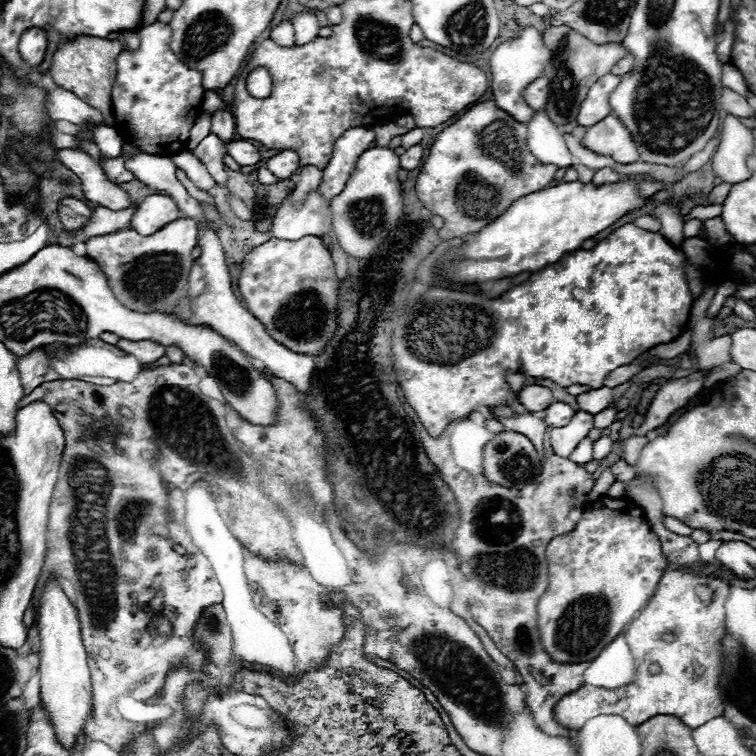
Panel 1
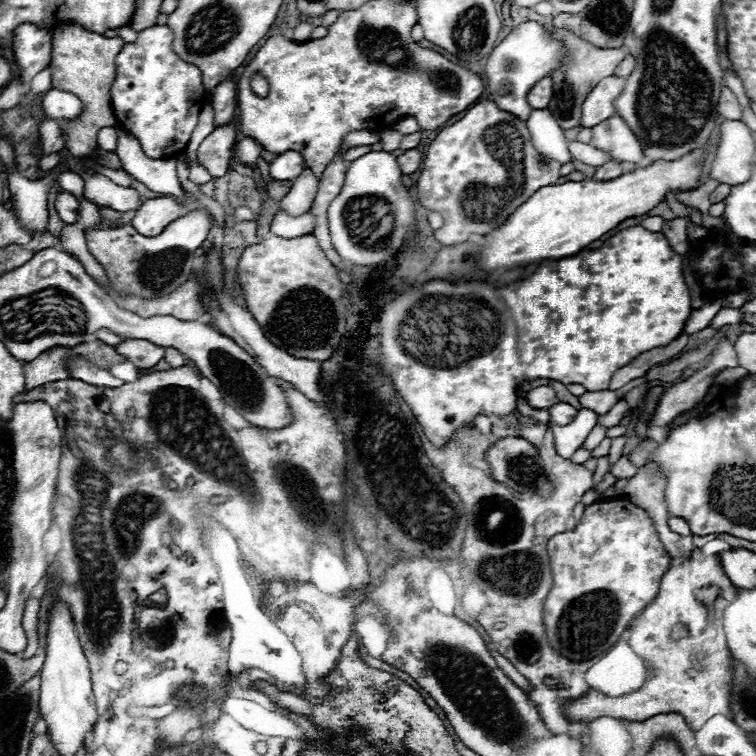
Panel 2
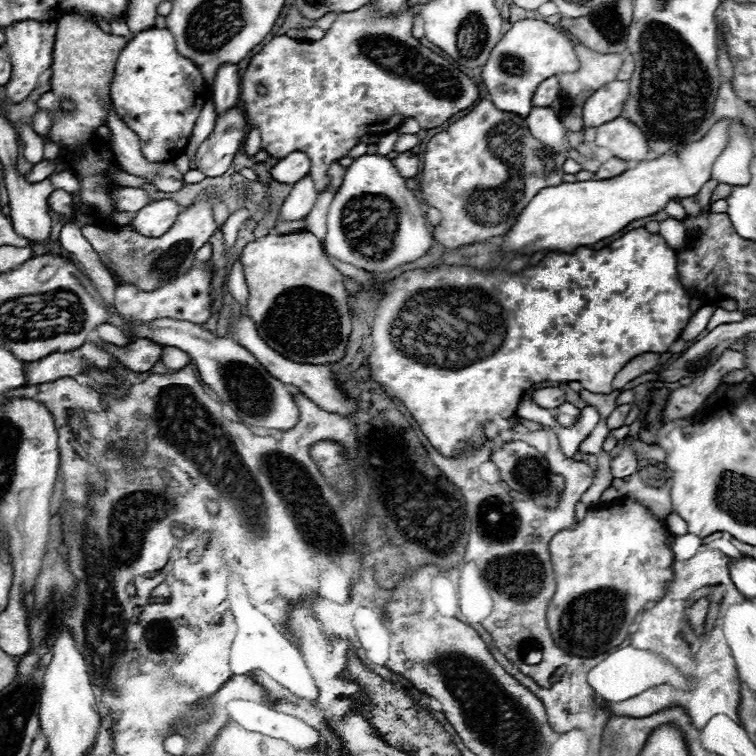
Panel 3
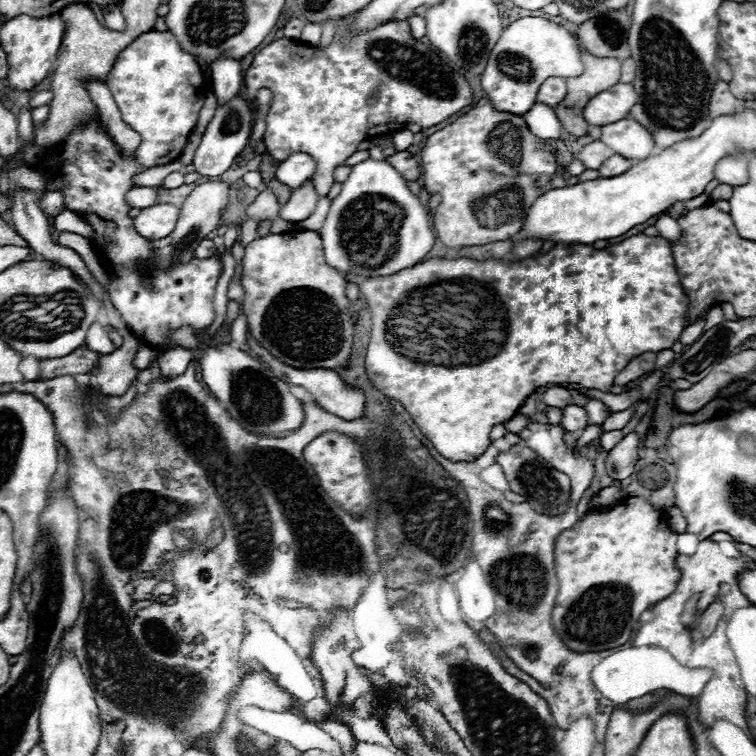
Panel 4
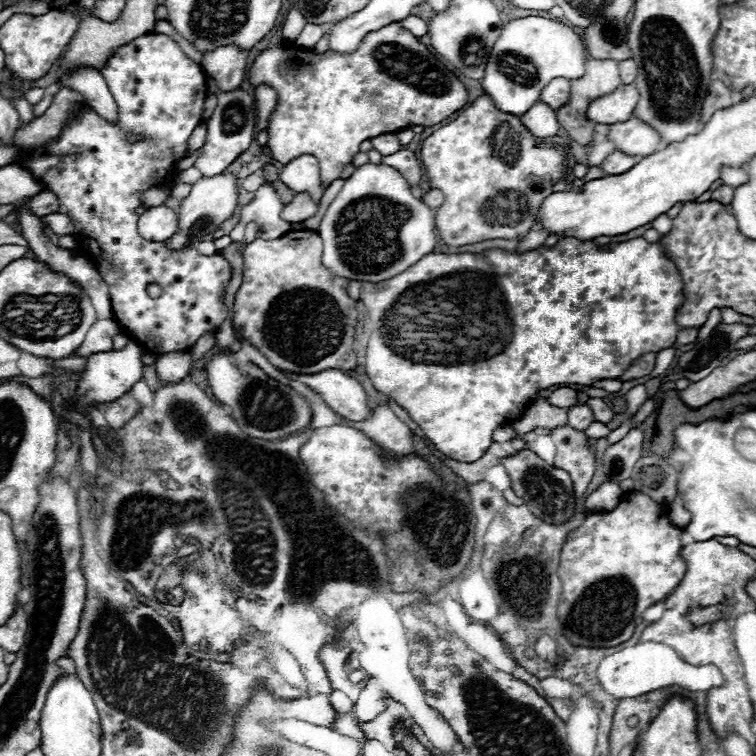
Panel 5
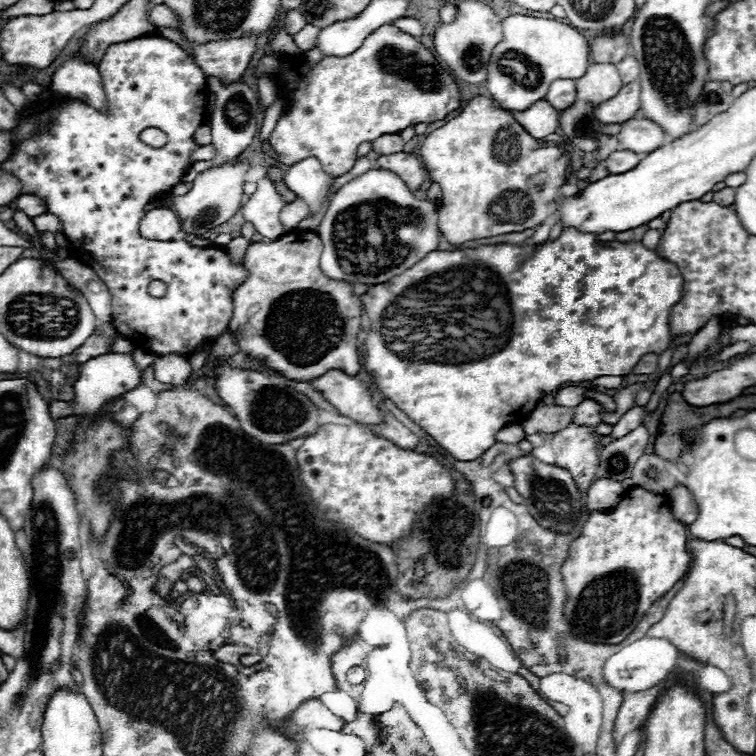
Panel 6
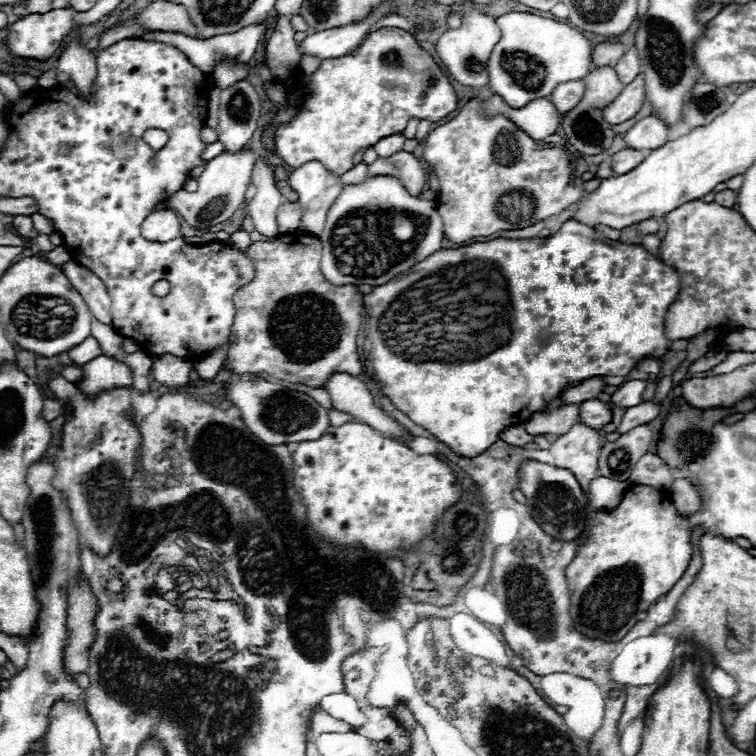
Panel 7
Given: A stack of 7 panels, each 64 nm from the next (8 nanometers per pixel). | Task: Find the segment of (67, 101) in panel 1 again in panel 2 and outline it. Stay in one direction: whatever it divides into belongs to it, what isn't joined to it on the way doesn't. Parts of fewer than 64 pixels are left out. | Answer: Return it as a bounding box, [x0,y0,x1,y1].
[42,88,82,120]

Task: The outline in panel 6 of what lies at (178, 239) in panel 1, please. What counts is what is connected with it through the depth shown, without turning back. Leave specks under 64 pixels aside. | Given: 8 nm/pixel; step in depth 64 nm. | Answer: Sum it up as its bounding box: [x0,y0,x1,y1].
[32,160,248,234]

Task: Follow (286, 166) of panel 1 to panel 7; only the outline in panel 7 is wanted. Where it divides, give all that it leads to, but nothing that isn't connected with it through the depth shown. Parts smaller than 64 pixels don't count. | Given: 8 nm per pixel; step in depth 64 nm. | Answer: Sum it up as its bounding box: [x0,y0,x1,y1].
[288,162,344,236]

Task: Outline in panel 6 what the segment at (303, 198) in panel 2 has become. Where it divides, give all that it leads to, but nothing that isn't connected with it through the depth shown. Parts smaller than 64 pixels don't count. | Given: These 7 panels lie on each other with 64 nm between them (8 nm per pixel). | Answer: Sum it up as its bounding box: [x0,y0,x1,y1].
[280,198,310,232]

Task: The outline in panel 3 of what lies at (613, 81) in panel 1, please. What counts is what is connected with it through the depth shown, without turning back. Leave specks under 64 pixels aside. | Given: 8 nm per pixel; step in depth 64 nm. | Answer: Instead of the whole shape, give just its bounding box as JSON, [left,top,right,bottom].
[584,80,630,128]

